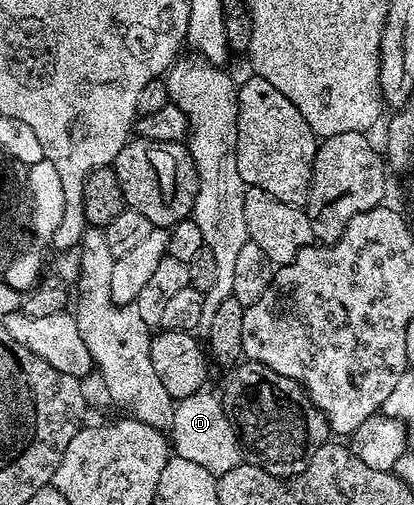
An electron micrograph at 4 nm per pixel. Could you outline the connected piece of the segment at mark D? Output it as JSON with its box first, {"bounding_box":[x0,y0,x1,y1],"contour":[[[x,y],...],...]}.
{"bounding_box":[169,391,243,476],"contour":[[[197,391],[176,403],[173,426],[169,434],[178,457],[203,464],[214,475],[220,476],[242,461],[243,444],[236,426],[225,411],[222,399],[207,391]]]}

